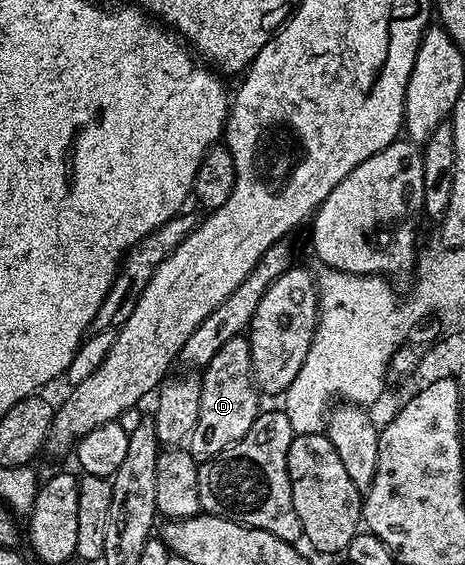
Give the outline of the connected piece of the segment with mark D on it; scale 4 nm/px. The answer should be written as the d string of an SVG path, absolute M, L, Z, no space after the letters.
M246 336L229 339L202 370L201 380L201 415L197 415L197 427L193 427L189 438L189 451L200 463L240 441L259 417L261 393L251 374L250 340Z

